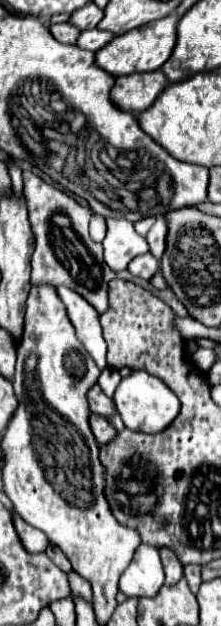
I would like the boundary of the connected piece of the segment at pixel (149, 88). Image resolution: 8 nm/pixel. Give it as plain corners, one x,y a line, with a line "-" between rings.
161,71
117,77
111,89
111,101
115,103
117,109
137,115
143,109
151,107
151,103
165,87
167,87
167,77

